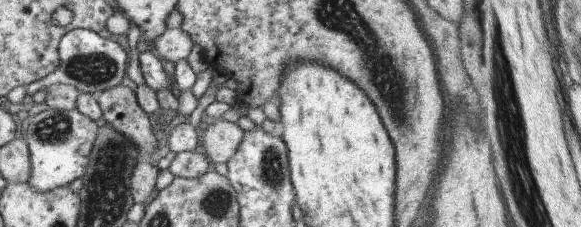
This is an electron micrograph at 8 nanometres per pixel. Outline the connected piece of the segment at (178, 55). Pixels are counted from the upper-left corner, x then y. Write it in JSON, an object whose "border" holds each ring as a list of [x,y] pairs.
{"border":[[[179,27],[166,28],[153,42],[155,54],[171,64],[184,60],[191,50],[191,38]]]}

